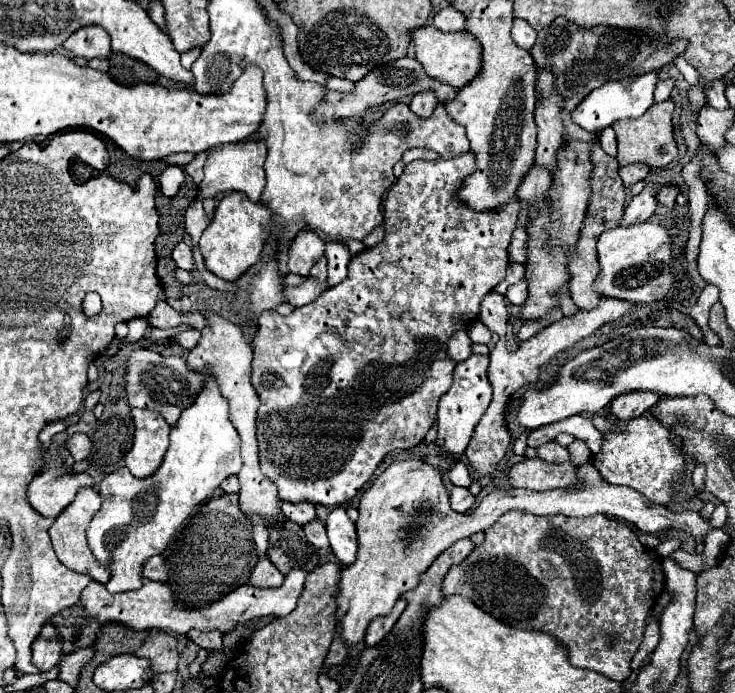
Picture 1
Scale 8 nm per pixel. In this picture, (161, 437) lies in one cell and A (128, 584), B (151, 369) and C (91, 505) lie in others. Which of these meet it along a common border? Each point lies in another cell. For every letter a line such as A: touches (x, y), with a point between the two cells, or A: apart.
A: touches (159, 465)
B: touches (156, 411)
C: apart

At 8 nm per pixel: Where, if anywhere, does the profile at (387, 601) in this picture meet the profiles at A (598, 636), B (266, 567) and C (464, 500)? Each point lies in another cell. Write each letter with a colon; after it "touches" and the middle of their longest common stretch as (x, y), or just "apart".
A: touches (556, 514)
B: apart
C: touches (455, 510)

